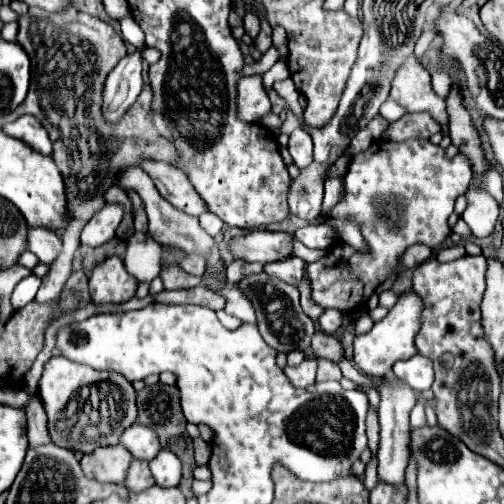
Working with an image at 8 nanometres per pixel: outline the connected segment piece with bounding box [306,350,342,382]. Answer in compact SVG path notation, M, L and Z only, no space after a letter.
M312 350L306 352L308 358L314 358L318 362L318 374L316 374L316 382L326 382L326 380L340 380L342 372L336 364L330 364L330 360L322 360L318 356L312 354Z

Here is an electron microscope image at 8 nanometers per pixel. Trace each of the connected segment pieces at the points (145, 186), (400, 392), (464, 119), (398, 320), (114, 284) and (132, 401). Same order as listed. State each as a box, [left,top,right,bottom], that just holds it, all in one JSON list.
[[118,168,218,252],[378,380,416,488],[446,86,488,176],[354,292,422,376],[90,256,138,304],[38,356,136,452]]

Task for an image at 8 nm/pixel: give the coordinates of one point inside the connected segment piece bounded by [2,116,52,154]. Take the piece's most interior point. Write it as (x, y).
(27, 128)

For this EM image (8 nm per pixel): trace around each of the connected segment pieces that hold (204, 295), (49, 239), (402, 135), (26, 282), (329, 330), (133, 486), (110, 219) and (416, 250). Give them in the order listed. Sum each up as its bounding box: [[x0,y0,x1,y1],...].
[[154,286,224,310],[28,226,60,264],[390,112,440,142],[12,274,42,310],[318,310,342,334],[124,460,156,492],[80,204,124,248],[402,244,432,270]]

